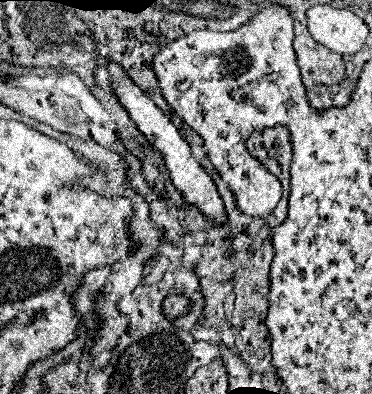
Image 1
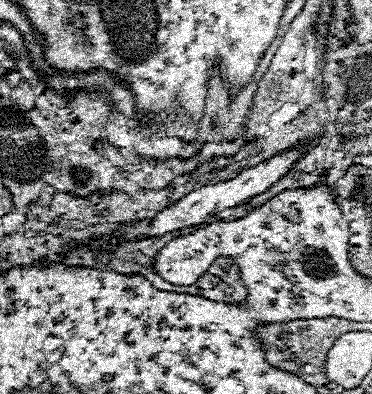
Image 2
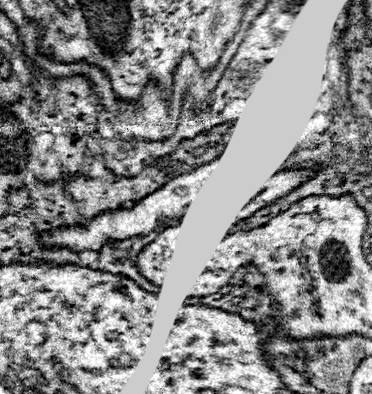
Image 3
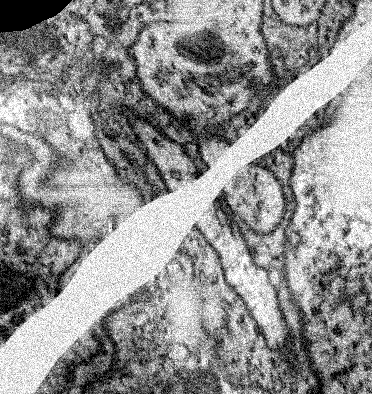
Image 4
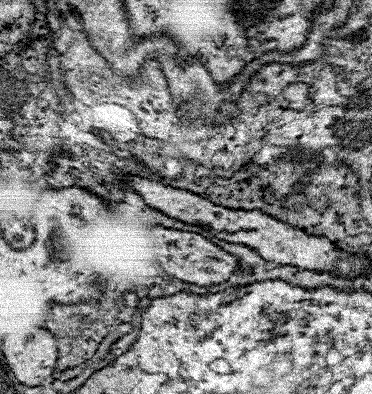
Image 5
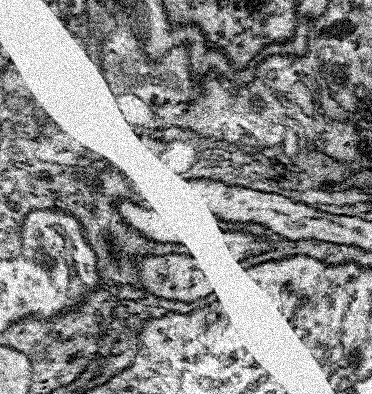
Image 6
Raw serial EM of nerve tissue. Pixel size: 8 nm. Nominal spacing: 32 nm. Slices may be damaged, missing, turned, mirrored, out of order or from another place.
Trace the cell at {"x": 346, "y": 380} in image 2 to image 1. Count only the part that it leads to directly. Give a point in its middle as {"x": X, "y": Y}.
{"x": 342, "y": 31}

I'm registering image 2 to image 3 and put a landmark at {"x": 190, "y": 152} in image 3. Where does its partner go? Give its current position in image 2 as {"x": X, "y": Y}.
{"x": 211, "y": 168}

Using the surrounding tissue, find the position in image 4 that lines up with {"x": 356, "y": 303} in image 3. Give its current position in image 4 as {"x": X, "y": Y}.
{"x": 240, "y": 27}

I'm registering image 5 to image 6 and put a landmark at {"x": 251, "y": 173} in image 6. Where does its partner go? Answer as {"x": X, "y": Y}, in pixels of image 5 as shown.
{"x": 231, "y": 192}

